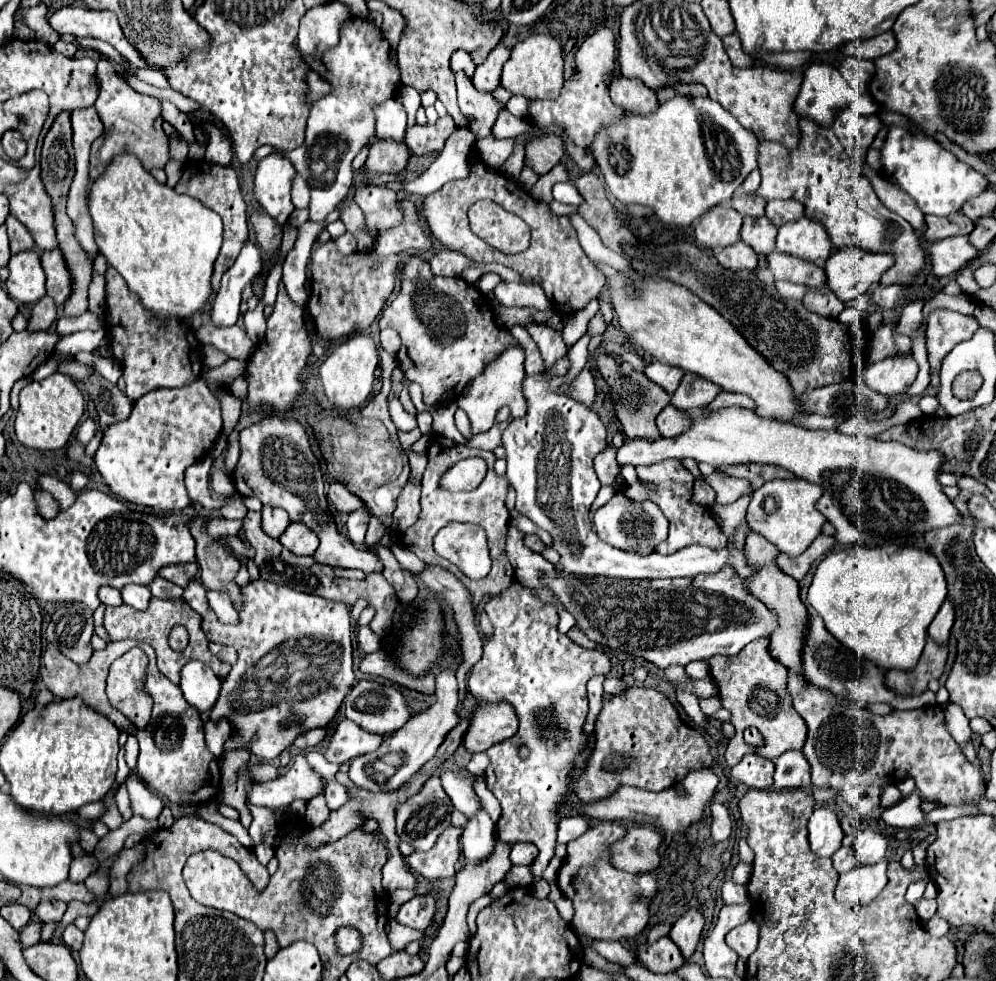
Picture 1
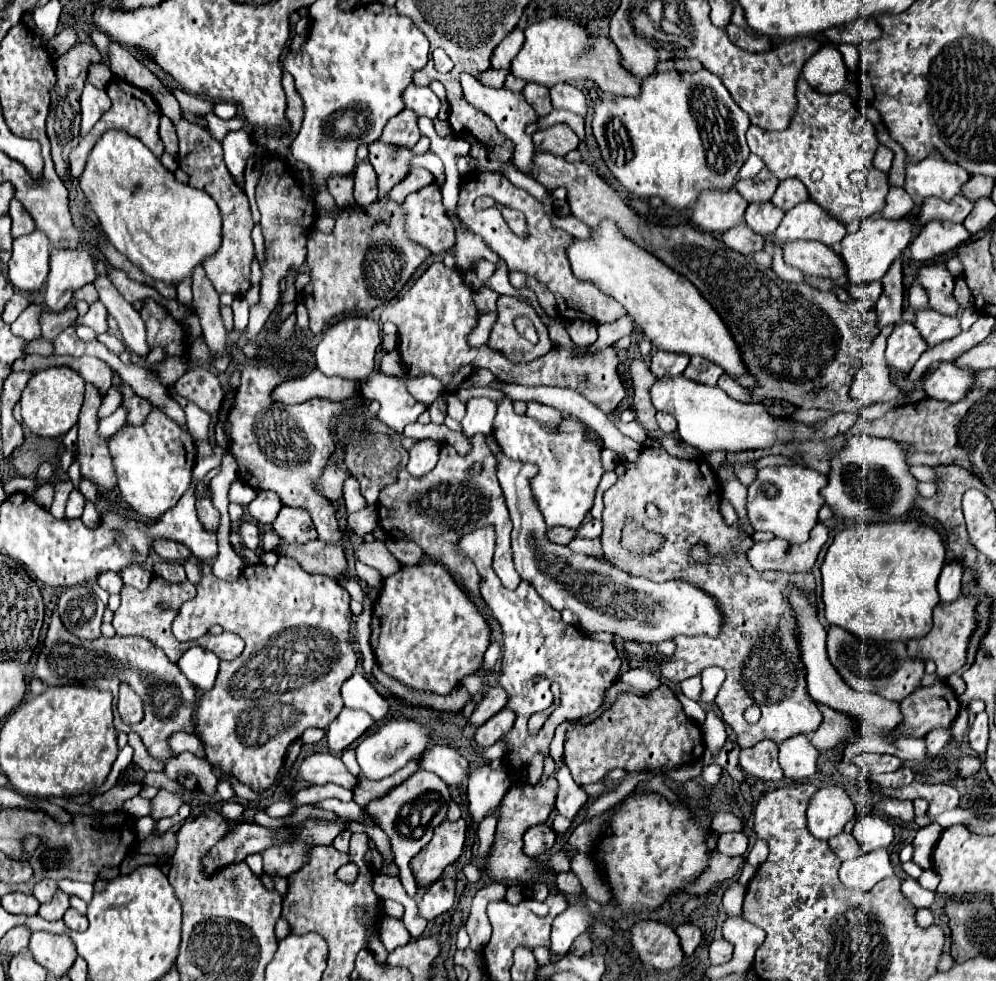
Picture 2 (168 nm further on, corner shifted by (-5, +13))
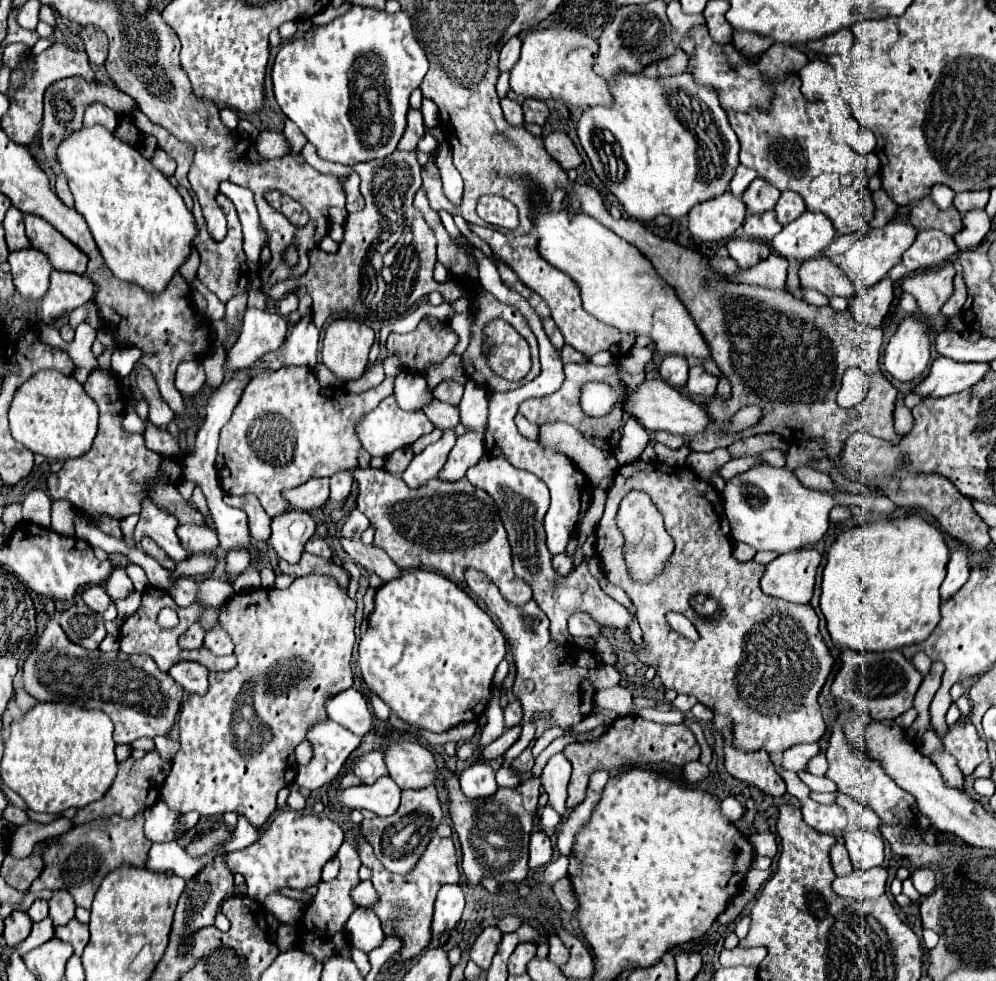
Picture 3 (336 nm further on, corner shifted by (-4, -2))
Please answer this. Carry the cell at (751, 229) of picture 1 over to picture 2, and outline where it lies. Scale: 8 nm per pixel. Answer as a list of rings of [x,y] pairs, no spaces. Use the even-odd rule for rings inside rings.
[[[759,202],[759,204],[749,204],[745,210],[745,222],[747,226],[761,234],[761,236],[771,236],[779,222],[783,220],[783,210],[775,208],[771,202]]]

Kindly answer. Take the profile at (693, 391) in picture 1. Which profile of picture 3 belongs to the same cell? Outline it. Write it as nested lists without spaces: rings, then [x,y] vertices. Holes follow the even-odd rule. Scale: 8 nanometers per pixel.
[[[692,365],[690,367],[690,377],[688,377],[688,383],[686,385],[692,385],[692,387],[686,387],[686,391],[690,395],[700,395],[704,399],[710,399],[716,393],[718,377],[706,373],[702,365]]]

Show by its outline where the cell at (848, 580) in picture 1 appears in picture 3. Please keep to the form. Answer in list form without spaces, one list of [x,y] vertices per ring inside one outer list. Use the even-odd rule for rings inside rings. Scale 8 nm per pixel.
[[[910,515],[904,519],[882,519],[853,527],[843,532],[828,551],[828,563],[822,575],[820,609],[826,617],[826,627],[832,643],[844,649],[856,649],[858,652],[892,651],[906,645],[922,643],[934,633],[940,621],[940,597],[942,601],[950,599],[968,581],[968,575],[968,553],[964,549],[958,549],[950,555],[942,533],[920,517]]]

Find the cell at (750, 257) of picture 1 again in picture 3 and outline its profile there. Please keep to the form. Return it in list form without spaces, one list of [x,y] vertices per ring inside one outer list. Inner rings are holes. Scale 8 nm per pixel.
[[[730,239],[726,243],[726,249],[728,249],[728,255],[738,263],[740,269],[754,267],[758,261],[770,255],[768,243],[756,243],[752,239]]]

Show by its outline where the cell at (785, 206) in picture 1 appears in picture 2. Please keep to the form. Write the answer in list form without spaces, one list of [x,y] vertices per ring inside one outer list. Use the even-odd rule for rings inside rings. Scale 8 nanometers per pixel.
[[[797,178],[781,180],[781,184],[779,184],[775,196],[771,198],[771,202],[773,202],[777,208],[781,208],[783,212],[791,210],[793,206],[797,206],[797,204],[801,204],[801,202],[805,202],[805,200],[809,200],[807,190],[805,190],[805,186],[801,184],[801,180],[797,180]]]

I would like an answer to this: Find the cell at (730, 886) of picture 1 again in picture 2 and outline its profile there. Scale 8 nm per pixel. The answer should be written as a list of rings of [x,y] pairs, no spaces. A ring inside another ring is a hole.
[[[731,880],[723,892],[723,906],[727,916],[741,916],[743,896],[745,896],[745,888],[737,880]]]

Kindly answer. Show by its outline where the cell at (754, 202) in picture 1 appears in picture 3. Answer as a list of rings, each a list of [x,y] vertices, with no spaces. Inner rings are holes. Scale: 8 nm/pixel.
[[[754,179],[750,187],[744,191],[742,201],[748,209],[748,215],[758,215],[758,213],[772,211],[774,205],[778,203],[778,197],[780,191],[774,185],[766,183],[764,179]]]

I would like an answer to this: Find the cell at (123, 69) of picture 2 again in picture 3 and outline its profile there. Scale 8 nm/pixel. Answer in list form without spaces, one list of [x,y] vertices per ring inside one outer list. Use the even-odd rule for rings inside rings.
[[[84,27],[82,39],[84,39],[84,49],[90,57],[90,63],[104,67],[108,55],[108,39],[104,31],[98,31],[96,27]]]

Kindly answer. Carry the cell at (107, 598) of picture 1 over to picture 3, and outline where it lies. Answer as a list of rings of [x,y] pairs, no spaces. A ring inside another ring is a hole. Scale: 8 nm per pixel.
[[[92,585],[88,587],[84,593],[82,593],[82,599],[88,607],[92,607],[94,611],[98,613],[104,613],[108,609],[108,605],[112,603],[112,599],[108,597],[106,593],[106,587],[104,585]]]

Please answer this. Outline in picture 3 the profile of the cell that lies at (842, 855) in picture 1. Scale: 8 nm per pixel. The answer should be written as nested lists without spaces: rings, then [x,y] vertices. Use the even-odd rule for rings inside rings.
[[[834,845],[830,849],[830,861],[832,861],[832,869],[838,877],[848,875],[852,871],[852,863],[848,859],[848,851],[844,845]]]

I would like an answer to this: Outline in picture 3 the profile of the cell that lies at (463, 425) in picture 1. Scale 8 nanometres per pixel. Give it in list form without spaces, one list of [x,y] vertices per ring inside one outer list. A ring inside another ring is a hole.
[[[432,401],[428,407],[424,407],[424,413],[434,423],[434,427],[438,427],[442,431],[456,429],[456,425],[460,423],[460,411],[458,411],[458,407],[442,403],[442,401]]]

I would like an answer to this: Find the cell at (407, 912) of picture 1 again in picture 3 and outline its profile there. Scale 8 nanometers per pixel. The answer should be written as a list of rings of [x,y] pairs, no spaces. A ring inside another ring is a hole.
[[[444,885],[438,891],[438,899],[434,905],[434,917],[432,917],[432,933],[444,933],[456,927],[460,921],[464,909],[464,893],[460,885]]]

